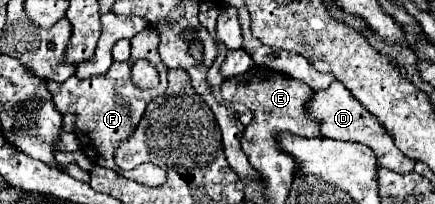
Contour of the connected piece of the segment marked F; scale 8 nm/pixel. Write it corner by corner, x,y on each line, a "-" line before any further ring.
145,28
137,36
131,38
131,58
133,60
147,58
159,70
161,84
157,88
153,88
153,90
139,90
131,82
129,64
125,64
125,62
111,64
109,72
105,72
103,76
93,76
93,78
87,78
87,80
79,80
77,76
71,76
71,78
67,78
61,84
57,84
53,80
47,82
47,88
49,88
51,96
53,96
53,102
57,104
57,110
61,114
65,114
65,112
75,112
77,114
75,132
77,132
77,138
81,142
81,148
85,152
85,156
93,164
111,168
118,174
123,174
123,176
127,176
131,180
137,180
137,182
149,187
161,186
166,182
167,175
162,168
153,163
144,163
133,170
125,171
115,164
113,156
115,156
115,150
119,148
119,144
127,136
131,136
135,132
135,128
137,128
137,124
139,124
149,100
157,98
167,88
167,70
169,68
161,62
159,52
157,52
157,44
159,44
159,36
157,36
157,30
153,30
153,28

